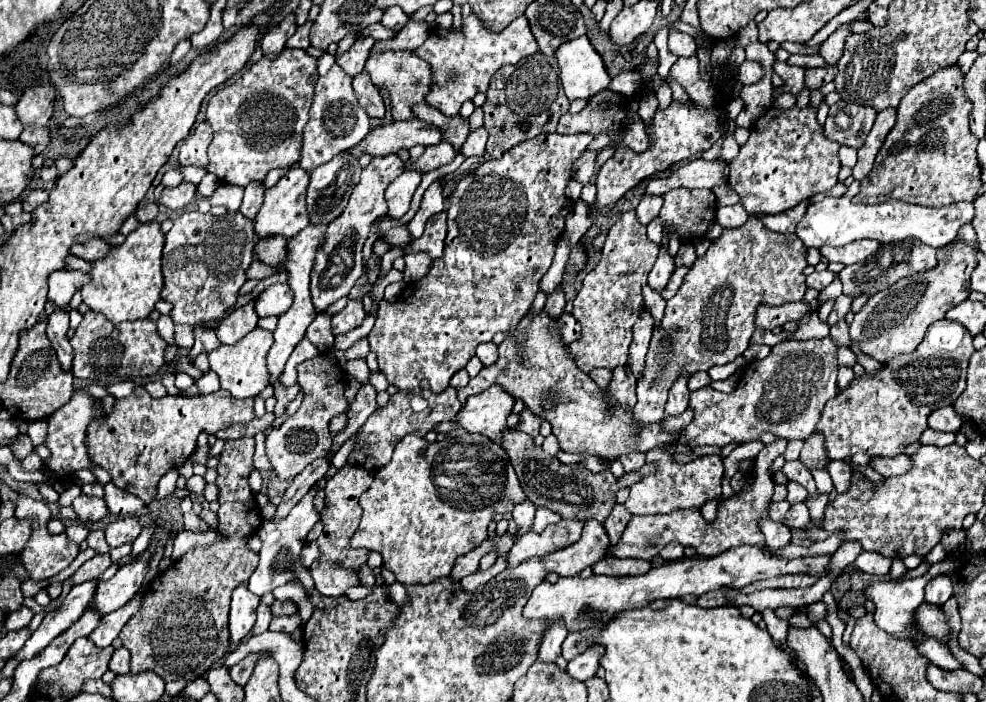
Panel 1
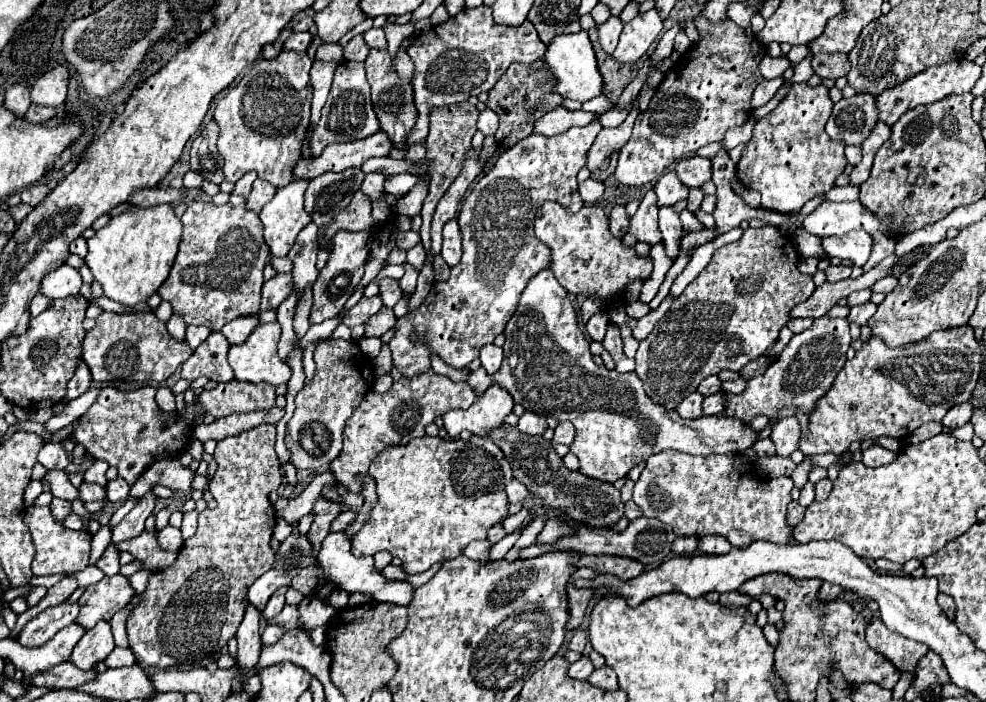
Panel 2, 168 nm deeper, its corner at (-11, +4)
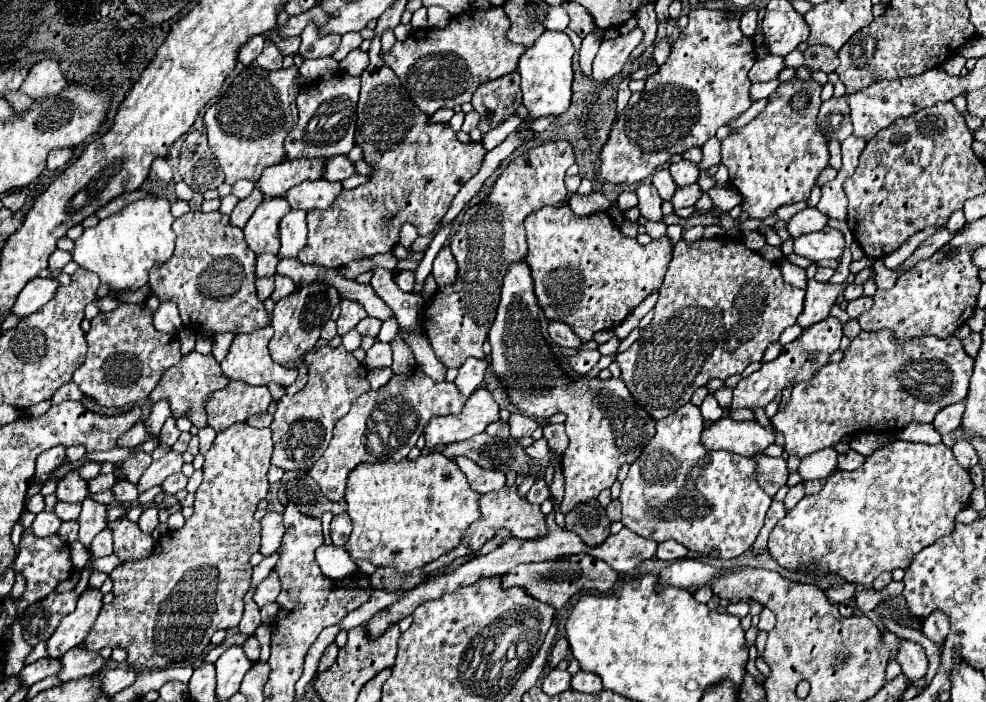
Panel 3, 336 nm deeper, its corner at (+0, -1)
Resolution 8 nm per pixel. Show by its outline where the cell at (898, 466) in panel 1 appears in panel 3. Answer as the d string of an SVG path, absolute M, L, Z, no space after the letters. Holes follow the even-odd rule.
M852 448L846 454L838 454L838 468L840 470L856 470L862 466L862 462L864 462L864 456L854 452Z

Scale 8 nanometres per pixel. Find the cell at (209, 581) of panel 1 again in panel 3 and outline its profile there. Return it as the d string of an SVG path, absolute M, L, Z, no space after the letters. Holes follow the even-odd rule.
M240 422L240 424L234 424L222 432L216 434L216 440L212 444L212 448L204 454L204 480L200 484L200 488L196 490L196 498L194 498L194 514L190 518L186 518L184 526L178 528L178 530L170 530L166 532L164 536L160 536L160 540L156 542L154 546L154 552L152 556L148 556L146 560L132 560L132 562L124 562L122 566L118 566L110 578L112 578L112 594L114 594L114 600L110 604L106 604L102 608L102 612L98 614L98 620L94 622L94 626L90 628L88 636L86 636L86 642L84 642L84 648L86 650L94 650L94 652L100 652L102 648L110 646L110 648L124 648L128 652L128 664L134 668L134 670L142 670L142 668L148 668L148 670L154 670L154 668L168 668L170 664L178 664L182 660L192 660L192 658L198 658L206 652L208 644L210 644L210 638L216 630L228 630L228 628L234 628L238 626L240 618L242 618L242 608L244 608L244 594L248 592L250 588L250 576L252 576L252 566L248 564L250 556L258 552L260 548L260 522L254 518L254 512L256 512L256 504L266 498L268 494L268 468L270 468L270 456L272 456L272 434L270 434L270 428L252 428L248 426L246 422Z

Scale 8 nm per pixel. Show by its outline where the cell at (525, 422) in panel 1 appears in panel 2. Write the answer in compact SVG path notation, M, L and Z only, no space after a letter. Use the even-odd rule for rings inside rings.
M523 413L519 417L519 423L517 423L517 429L521 433L527 433L527 435L543 435L547 431L547 423L545 423L545 417L537 415L537 413Z

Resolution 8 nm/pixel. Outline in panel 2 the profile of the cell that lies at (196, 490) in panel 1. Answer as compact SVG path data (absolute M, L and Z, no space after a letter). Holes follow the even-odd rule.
M165 459L153 463L131 487L131 497L141 497L145 491L151 491L155 485L163 485L169 489L181 489L187 491L191 489L193 483L193 471L183 467L177 459Z

